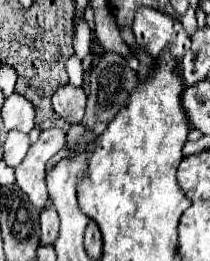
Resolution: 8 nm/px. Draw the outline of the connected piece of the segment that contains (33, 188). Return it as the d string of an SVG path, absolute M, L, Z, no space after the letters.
M52 127L44 129L40 139L28 149L24 161L16 167L16 183L28 195L34 207L44 209L48 203L48 191L44 183L46 163L64 147L66 131Z

